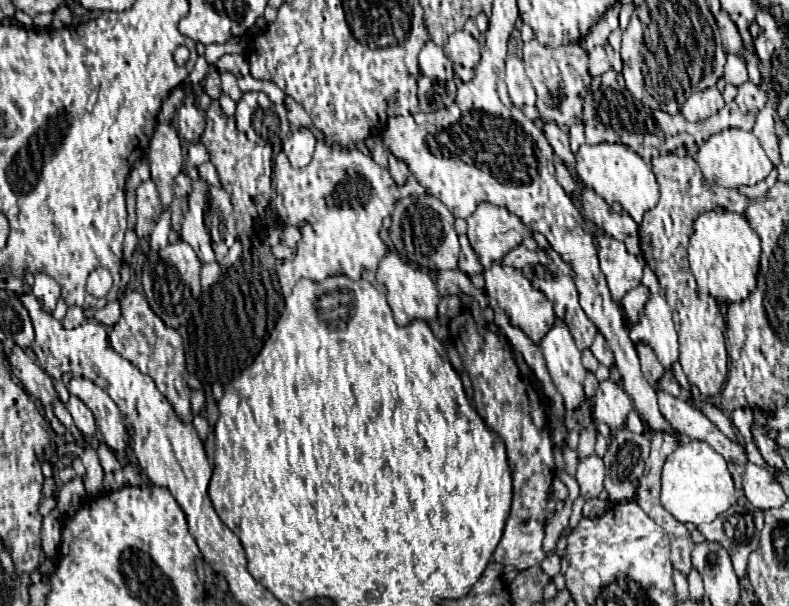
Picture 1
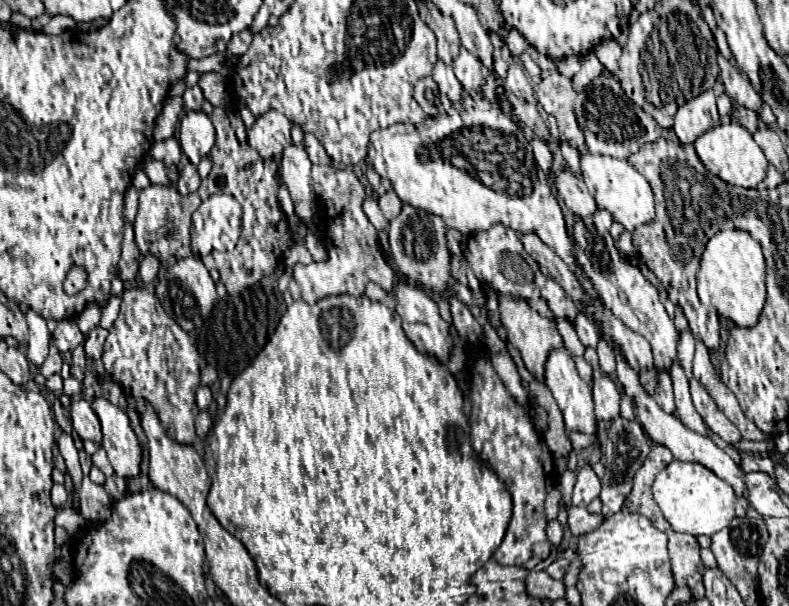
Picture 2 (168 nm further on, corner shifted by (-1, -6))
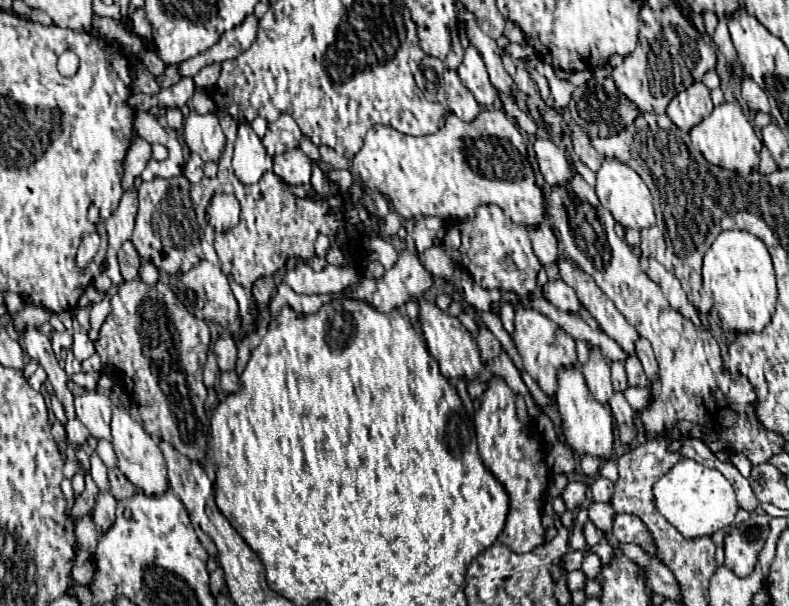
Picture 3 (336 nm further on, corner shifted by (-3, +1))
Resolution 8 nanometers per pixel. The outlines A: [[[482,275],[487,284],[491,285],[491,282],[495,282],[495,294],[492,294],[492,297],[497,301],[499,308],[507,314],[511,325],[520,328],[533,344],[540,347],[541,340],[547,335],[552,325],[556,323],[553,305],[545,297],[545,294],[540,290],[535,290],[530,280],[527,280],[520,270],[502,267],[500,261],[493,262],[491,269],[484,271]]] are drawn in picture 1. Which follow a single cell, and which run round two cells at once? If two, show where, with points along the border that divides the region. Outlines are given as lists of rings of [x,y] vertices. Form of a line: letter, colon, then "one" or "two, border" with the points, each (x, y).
A: one

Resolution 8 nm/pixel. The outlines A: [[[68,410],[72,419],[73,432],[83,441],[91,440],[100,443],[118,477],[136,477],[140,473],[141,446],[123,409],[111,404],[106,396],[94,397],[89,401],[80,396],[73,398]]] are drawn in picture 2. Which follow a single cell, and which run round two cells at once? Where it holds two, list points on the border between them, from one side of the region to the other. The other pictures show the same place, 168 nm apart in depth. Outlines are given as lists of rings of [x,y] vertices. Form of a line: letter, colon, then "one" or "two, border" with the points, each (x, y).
A: two, border (89, 401), (88, 403), (100, 424), (102, 434), (100, 443)

